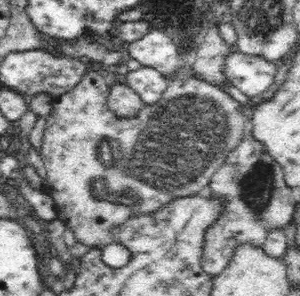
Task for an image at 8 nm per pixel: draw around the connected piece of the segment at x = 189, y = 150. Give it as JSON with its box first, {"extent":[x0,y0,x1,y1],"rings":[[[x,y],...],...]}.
{"extent":[40,70,250,250],"rings":[[[95,70],[86,72],[82,79],[68,93],[61,95],[52,102],[52,109],[46,117],[46,125],[45,129],[43,129],[44,143],[41,145],[40,155],[46,167],[46,186],[51,189],[50,196],[54,199],[56,209],[58,209],[57,219],[65,222],[65,227],[72,231],[76,242],[84,244],[91,249],[100,248],[105,250],[109,244],[115,241],[112,229],[124,223],[120,219],[118,221],[108,221],[108,213],[112,213],[112,211],[120,213],[122,207],[126,207],[126,221],[128,221],[128,219],[136,215],[143,217],[145,214],[152,214],[154,211],[162,210],[174,199],[178,199],[178,197],[193,197],[197,195],[204,187],[209,185],[209,181],[212,181],[213,175],[224,163],[228,153],[242,141],[242,137],[250,130],[248,111],[244,109],[244,105],[229,96],[224,90],[218,88],[218,86],[192,77],[192,75],[170,79],[168,82],[168,87],[162,94],[160,101],[154,104],[145,104],[138,111],[137,115],[130,118],[118,117],[109,109],[107,104],[109,94],[108,82],[104,81],[104,77]]]}

